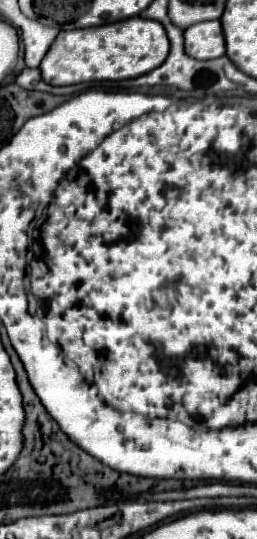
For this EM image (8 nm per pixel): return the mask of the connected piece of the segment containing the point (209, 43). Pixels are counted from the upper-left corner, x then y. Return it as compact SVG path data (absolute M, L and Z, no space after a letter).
M219 21L195 23L185 29L185 51L193 59L217 59L225 55L225 37Z

